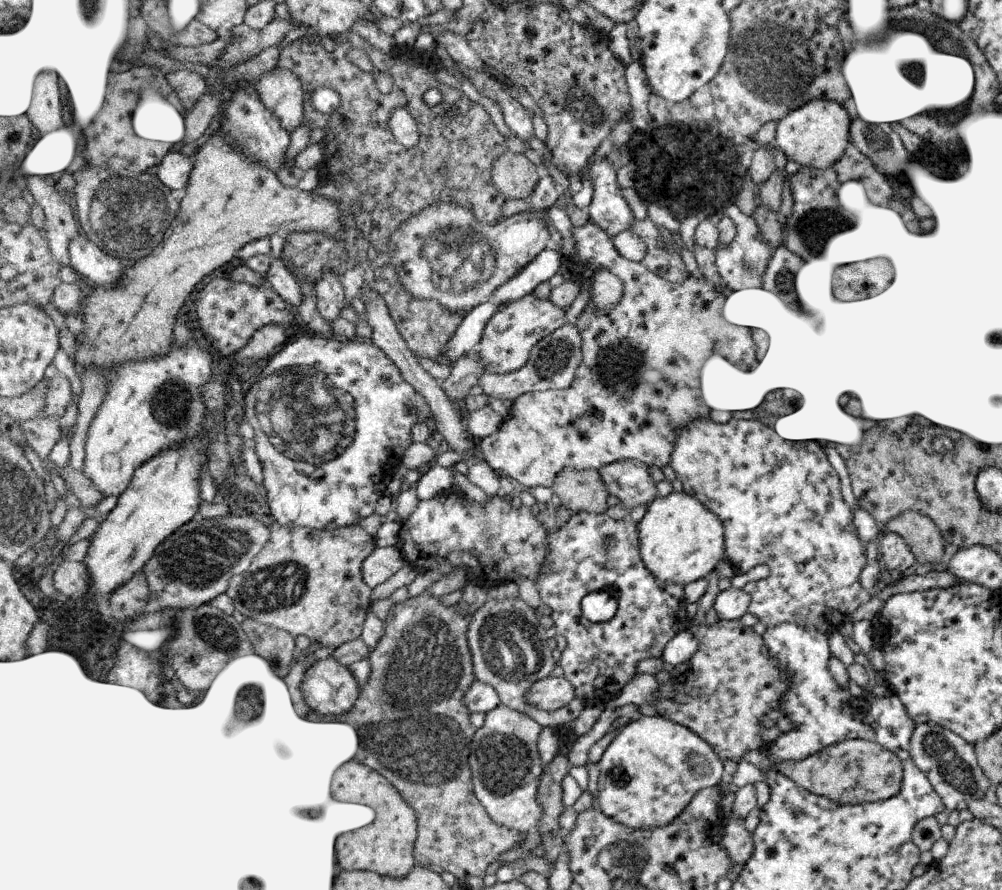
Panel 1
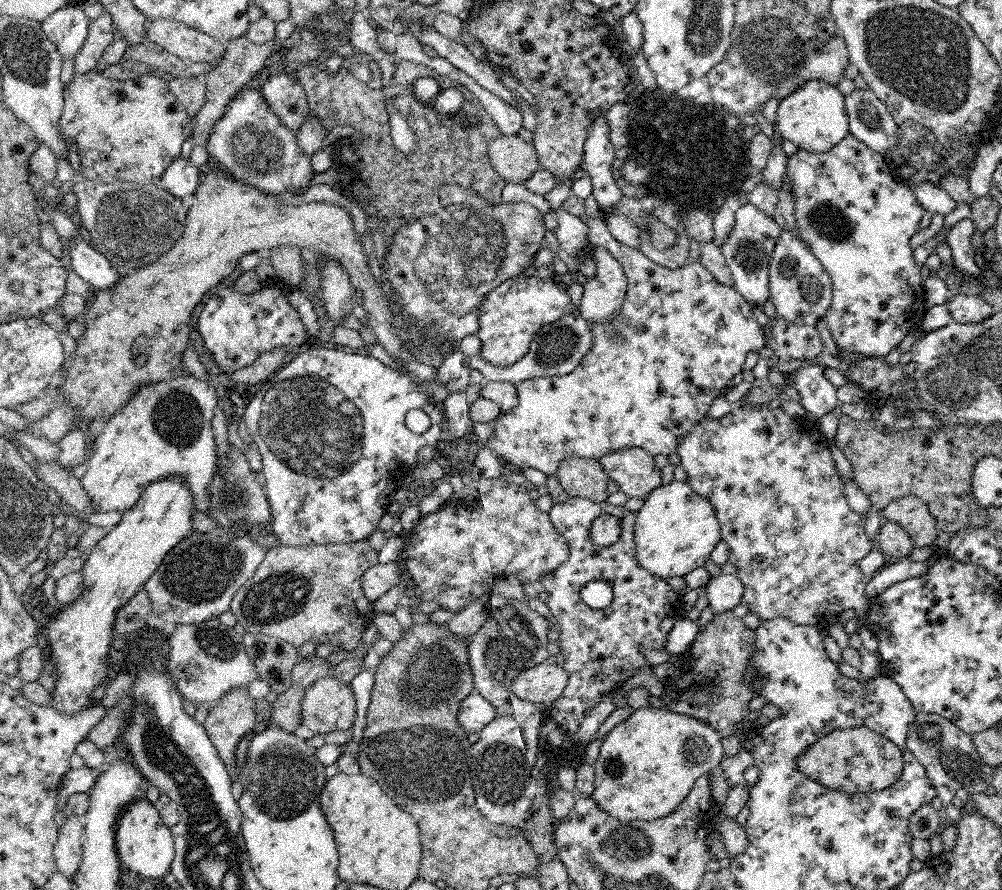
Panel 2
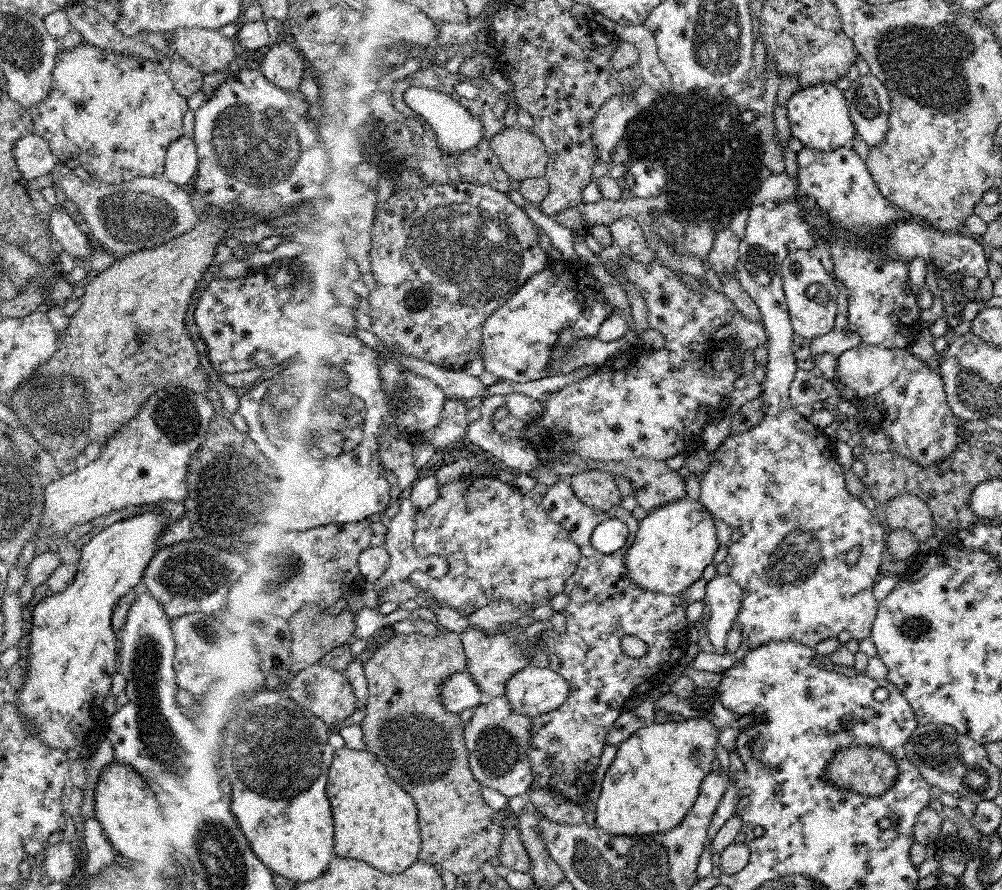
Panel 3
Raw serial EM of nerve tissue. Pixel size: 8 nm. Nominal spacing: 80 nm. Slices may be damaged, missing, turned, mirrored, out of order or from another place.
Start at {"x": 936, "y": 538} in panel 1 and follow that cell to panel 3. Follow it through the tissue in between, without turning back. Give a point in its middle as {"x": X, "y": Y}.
{"x": 907, "y": 513}

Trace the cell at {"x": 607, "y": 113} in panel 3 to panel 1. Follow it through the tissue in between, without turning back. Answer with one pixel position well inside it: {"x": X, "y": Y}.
{"x": 608, "y": 209}

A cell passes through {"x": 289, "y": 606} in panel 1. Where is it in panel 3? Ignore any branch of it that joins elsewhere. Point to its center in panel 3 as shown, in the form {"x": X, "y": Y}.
{"x": 318, "y": 567}

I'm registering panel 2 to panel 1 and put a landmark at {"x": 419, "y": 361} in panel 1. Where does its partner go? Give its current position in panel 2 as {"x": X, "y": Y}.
{"x": 422, "y": 374}

